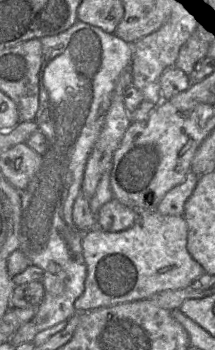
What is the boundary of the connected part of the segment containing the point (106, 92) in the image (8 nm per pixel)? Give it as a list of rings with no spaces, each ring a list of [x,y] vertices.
[[[80,21],[58,35],[39,40],[42,45],[42,72],[39,108],[34,121],[37,123],[38,131],[45,136],[48,148],[42,155],[40,169],[27,187],[20,191],[21,222],[18,250],[29,259],[31,265],[44,271],[40,281],[44,287],[44,296],[32,320],[36,330],[43,326],[44,331],[66,322],[75,315],[75,301],[84,291],[87,267],[81,243],[83,232],[73,224],[73,206],[81,192],[86,164],[104,126],[117,81],[131,63],[132,45],[114,33],[106,33],[98,27]]]

